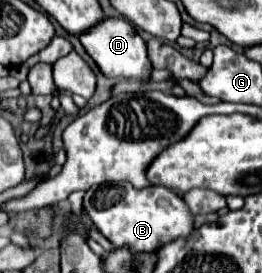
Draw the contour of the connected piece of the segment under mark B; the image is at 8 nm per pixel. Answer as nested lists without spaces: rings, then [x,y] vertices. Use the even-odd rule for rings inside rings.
[[[129,183],[97,185],[85,193],[83,207],[95,227],[115,245],[127,247],[133,253],[155,253],[159,247],[187,237],[193,231],[193,213],[187,203],[167,187],[155,185],[135,191]]]

